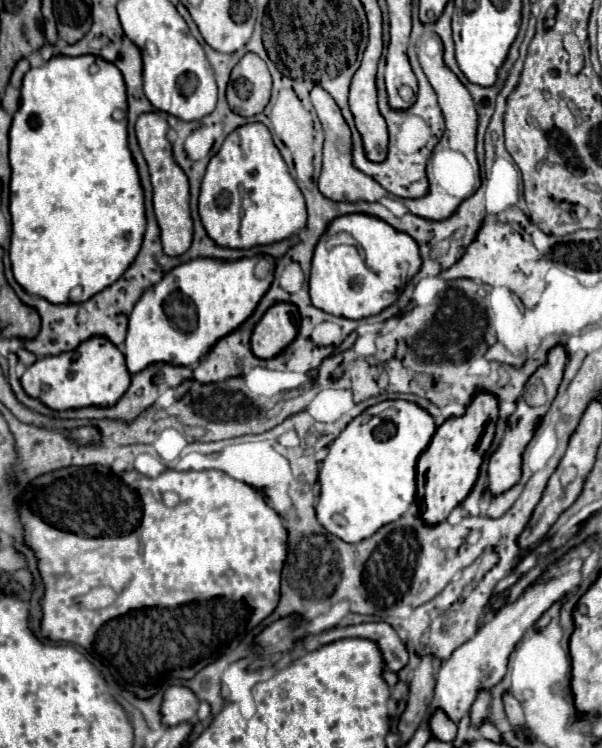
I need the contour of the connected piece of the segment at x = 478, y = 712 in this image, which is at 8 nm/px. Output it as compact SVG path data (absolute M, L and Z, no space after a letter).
M480 692L478 700L472 704L472 710L470 710L470 718L472 718L472 724L474 726L480 726L482 724L482 720L488 714L488 708L490 708L490 698L484 692Z

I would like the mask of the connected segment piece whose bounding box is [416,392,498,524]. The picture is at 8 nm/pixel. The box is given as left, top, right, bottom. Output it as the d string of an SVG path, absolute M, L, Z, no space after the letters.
M490 392L474 394L462 416L448 418L438 426L430 446L418 460L416 484L418 484L418 508L426 524L438 524L470 494L478 480L480 464L488 452L498 424L498 400Z

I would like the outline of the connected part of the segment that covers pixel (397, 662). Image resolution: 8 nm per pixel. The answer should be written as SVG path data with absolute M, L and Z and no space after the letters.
M368 622L368 624L358 624L358 626L332 628L326 634L320 634L320 636L308 636L302 646L306 650L316 650L318 646L330 644L334 640L356 638L356 636L358 638L370 638L370 640L378 642L378 646L380 646L380 650L384 654L384 662L386 662L388 670L400 672L408 664L406 644L400 640L398 632L386 622Z

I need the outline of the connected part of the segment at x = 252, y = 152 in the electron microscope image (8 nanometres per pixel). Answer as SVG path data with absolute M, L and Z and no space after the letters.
M250 122L230 132L218 154L210 158L198 210L208 236L218 246L230 248L280 242L306 226L304 196L262 122Z

